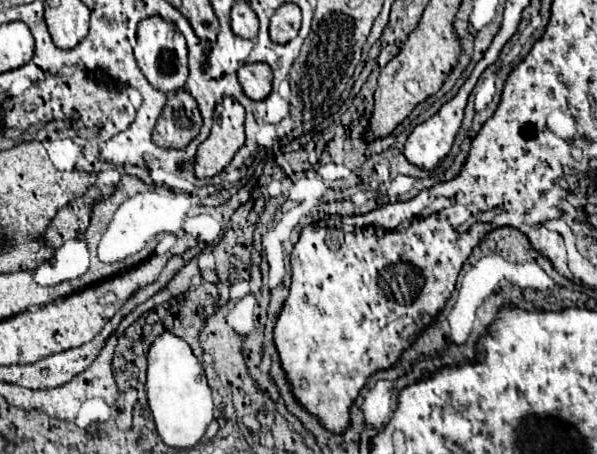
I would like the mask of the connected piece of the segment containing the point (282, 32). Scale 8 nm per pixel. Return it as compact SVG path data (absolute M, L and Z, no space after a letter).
M283 4L275 10L269 24L269 36L275 44L285 44L299 34L301 10L297 4Z

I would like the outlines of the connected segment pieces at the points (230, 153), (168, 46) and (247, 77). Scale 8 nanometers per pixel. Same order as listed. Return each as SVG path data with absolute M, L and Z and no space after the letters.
M225 96L213 118L211 134L199 144L195 156L195 174L211 178L219 174L245 144L245 108L231 96Z
M149 16L139 22L137 28L137 46L135 46L135 58L149 80L149 84L161 92L173 92L183 88L189 68L187 68L187 42L185 36L175 28L173 22L161 18L161 16Z
M247 62L239 68L237 76L239 76L243 92L253 100L261 100L271 92L273 72L271 72L269 64L265 64L265 62L255 62L255 64Z

